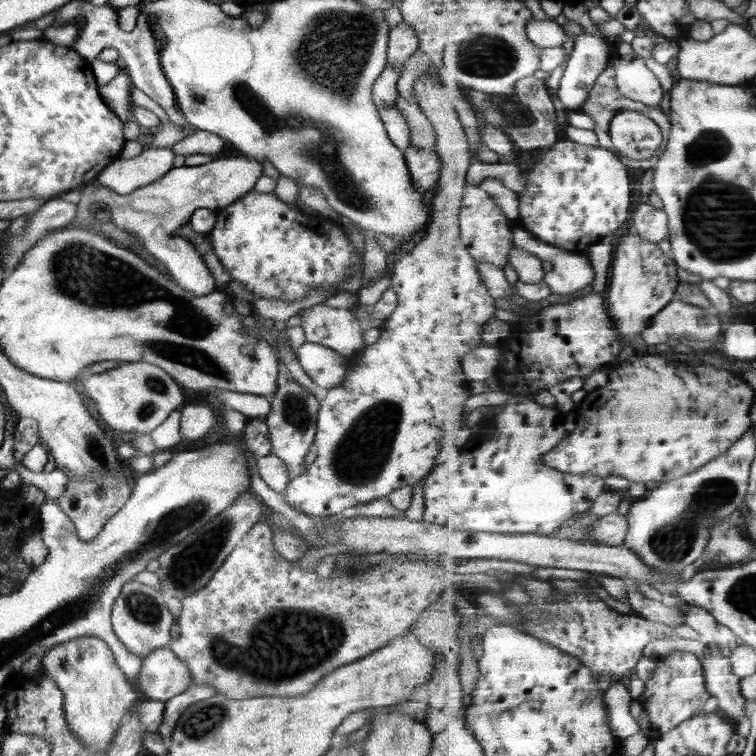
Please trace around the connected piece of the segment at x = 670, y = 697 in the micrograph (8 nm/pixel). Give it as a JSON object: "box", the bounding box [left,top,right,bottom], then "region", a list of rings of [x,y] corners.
{"box":[637,652,712,735],"region":[[[672,652],[668,657],[657,660],[654,676],[646,683],[646,690],[637,699],[650,713],[650,723],[656,735],[663,735],[675,730],[686,720],[699,715],[706,702],[712,698],[707,687],[704,662],[694,652]]]}

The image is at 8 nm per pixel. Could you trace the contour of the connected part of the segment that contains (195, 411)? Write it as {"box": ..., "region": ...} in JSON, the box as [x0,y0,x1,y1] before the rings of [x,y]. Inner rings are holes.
{"box":[180,404,216,440],"region":[[[188,404],[181,409],[180,433],[183,440],[204,440],[216,426],[216,414],[202,404]]]}

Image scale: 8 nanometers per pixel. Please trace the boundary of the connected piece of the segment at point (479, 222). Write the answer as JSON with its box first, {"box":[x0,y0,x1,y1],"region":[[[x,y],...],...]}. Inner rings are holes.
{"box":[461,184,520,267],"region":[[[467,184],[464,205],[461,214],[462,240],[470,253],[480,262],[492,262],[504,267],[510,262],[511,248],[514,247],[514,228],[520,225],[511,221],[504,208],[496,202],[494,196],[476,185]]]}

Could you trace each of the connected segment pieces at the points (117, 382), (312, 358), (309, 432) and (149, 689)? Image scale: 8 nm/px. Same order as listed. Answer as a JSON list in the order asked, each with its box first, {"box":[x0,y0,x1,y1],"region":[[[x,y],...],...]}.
[{"box":[80,360,184,434],"region":[[[140,360],[132,364],[124,363],[120,368],[108,370],[104,374],[92,374],[88,380],[84,380],[84,386],[80,390],[96,402],[102,420],[113,432],[120,433],[149,434],[160,426],[174,409],[184,404],[180,384],[159,366]]]},{"box":[295,341,353,389],"region":[[[304,341],[295,352],[302,370],[325,389],[334,388],[346,377],[346,371],[353,367],[353,357],[342,356],[332,348]]]},{"box":[262,366,319,480],"region":[[[279,366],[276,392],[270,397],[271,410],[262,419],[268,425],[271,452],[285,463],[289,480],[301,476],[305,472],[305,457],[309,446],[313,444],[317,431],[317,416],[319,403],[312,394],[308,394],[290,375],[286,366]]]},{"box":[137,646,194,703],"region":[[[169,646],[157,648],[145,656],[137,678],[140,690],[148,699],[163,703],[182,694],[194,682],[187,663],[182,662]]]}]

